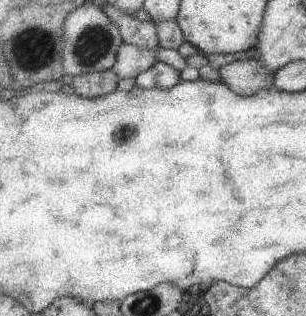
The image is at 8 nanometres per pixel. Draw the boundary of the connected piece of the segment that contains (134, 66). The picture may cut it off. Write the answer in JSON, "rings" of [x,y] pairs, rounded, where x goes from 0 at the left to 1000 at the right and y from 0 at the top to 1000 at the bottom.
{"rings":[[[405,136],[366,218],[395,250],[441,247],[520,196],[507,190],[507,155]]]}

